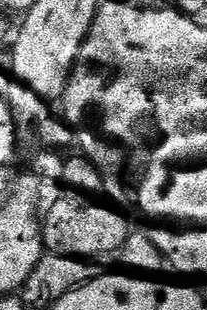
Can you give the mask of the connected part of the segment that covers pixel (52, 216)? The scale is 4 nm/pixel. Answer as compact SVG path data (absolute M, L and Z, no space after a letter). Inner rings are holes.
M56 203L45 215L43 212L42 238L45 252L53 255L69 255L72 259L83 259L85 261L99 260L99 255L115 256L119 252L120 247L124 244L126 237L130 233L130 227L128 227L127 221L123 219L125 216L112 205L107 205L108 207L84 206L88 207L75 207L72 203Z

